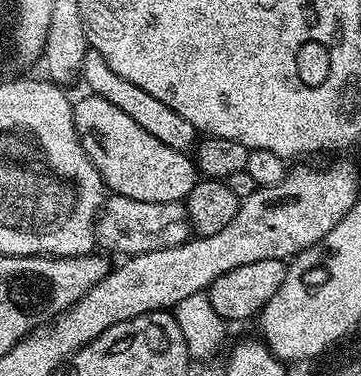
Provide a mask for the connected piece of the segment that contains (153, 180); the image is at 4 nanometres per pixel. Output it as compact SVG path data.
M84 96L76 99L72 106L75 131L83 151L105 182L106 190L143 203L184 202L199 180L194 158L188 152L167 147L167 143L159 143L159 139L143 131L131 115L119 111L115 103L107 103L102 97Z

